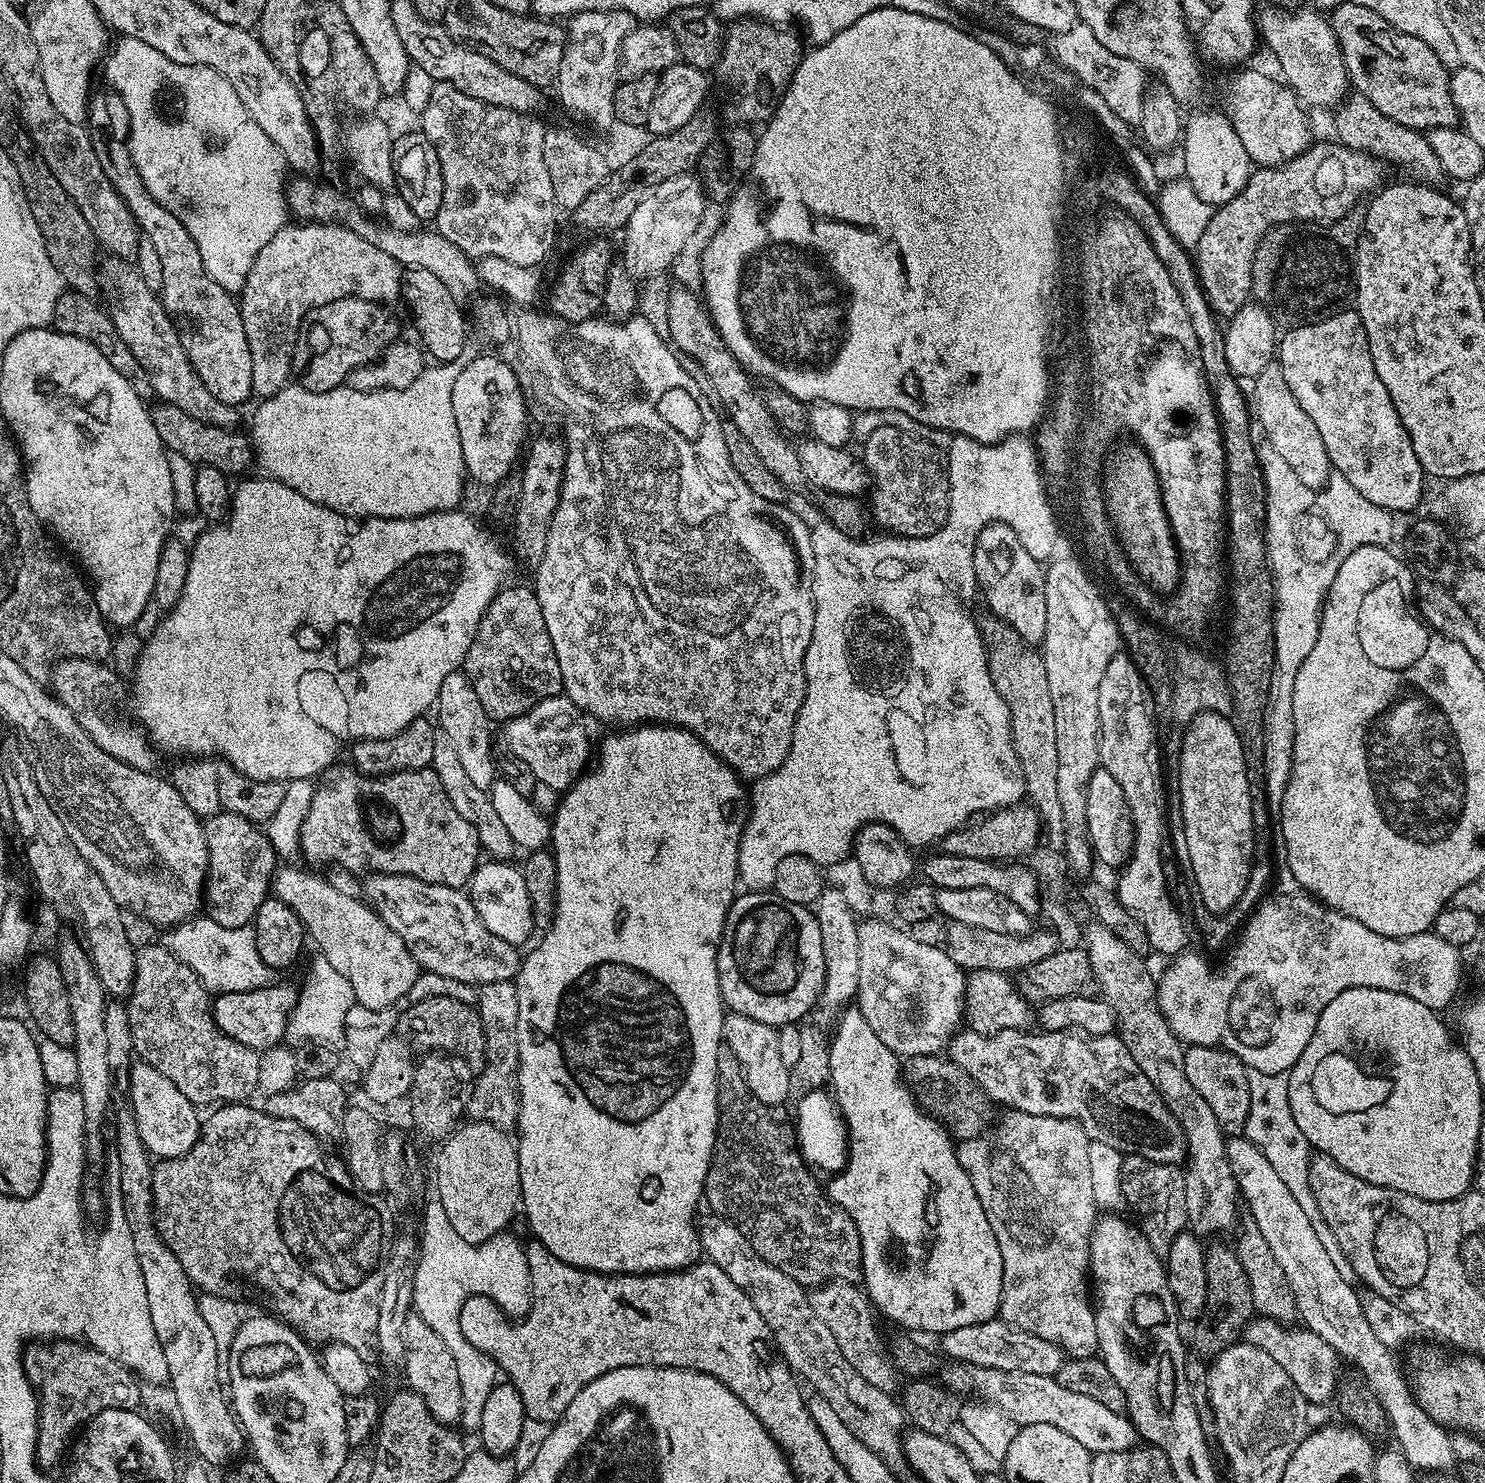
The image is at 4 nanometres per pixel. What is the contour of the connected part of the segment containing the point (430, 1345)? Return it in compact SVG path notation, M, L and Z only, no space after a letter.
M418 1315L406 1318L406 1350L402 1365L407 1387L417 1392L426 1402L430 1414L444 1424L455 1425L462 1414L462 1382L458 1382L458 1366L454 1366L454 1354L439 1334L434 1334L430 1326Z

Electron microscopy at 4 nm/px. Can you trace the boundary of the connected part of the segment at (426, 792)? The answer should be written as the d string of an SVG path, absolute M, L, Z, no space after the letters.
M348 762L333 764L327 772L319 777L316 793L310 802L310 810L306 814L306 822L302 822L300 851L303 859L305 861L308 859L309 862L307 861L307 863L312 866L320 866L316 864L341 864L342 867L356 872L364 863L368 863L367 871L372 874L394 872L398 875L412 875L414 878L425 880L428 883L438 883L442 886L461 889L471 881L472 875L476 873L476 869L482 860L480 839L474 830L474 826L470 826L470 822L466 822L466 818L462 818L462 814L458 814L458 810L454 810L450 798L446 798L446 790L442 786L438 774L432 771L431 767L410 770L409 772L392 772L388 776L368 776Z

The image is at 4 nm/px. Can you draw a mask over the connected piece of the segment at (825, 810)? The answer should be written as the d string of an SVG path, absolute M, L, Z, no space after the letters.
M953 435L946 450L946 471L948 518L952 522L945 524L934 534L911 538L888 538L892 540L860 540L864 538L857 538L855 535L838 530L838 526L827 522L811 525L814 550L812 597L816 599L816 613L814 634L810 634L810 646L806 646L804 659L806 690L800 713L794 722L794 734L788 757L782 762L778 771L766 774L761 780L751 781L750 784L750 811L738 850L740 878L746 878L743 887L749 892L769 891L774 882L774 870L778 870L778 862L782 862L782 858L790 854L810 856L815 864L821 866L836 864L847 856L849 859L854 848L856 833L866 824L890 826L903 838L905 844L919 850L923 844L932 844L935 840L936 843L943 841L944 837L981 814L994 812L997 808L1009 808L1012 804L1019 804L1025 799L1024 775L1012 745L1010 710L1006 702L1002 702L1002 694L994 690L994 682L990 678L988 669L988 649L980 636L974 616L972 620L971 614L960 605L959 598L954 593L948 592L948 584L944 579L948 576L948 563L951 560L960 560L963 556L965 559L970 552L969 537L968 540L964 537L963 530L955 524L955 520L980 520L979 522L995 522L1010 526L1015 530L1024 549L1036 560L1044 562L1053 555L1051 552L1056 548L1058 517L1052 511L1048 495L1044 493L1044 482L1040 474L1035 443L1027 435L1008 436L999 444L983 444L974 438Z

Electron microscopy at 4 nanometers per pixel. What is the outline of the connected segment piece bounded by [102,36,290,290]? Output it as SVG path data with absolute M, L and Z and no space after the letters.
M120 36L117 41L117 44L115 41L114 47L107 53L102 69L104 68L113 90L120 95L120 100L128 111L129 129L127 128L126 132L126 143L134 166L138 166L138 174L142 174L142 182L148 193L159 204L166 206L166 210L170 210L170 214L174 214L178 222L186 226L186 230L190 230L190 238L194 238L194 246L198 246L198 254L202 254L202 266L206 266L206 274L210 274L210 278L214 278L218 286L238 290L246 282L246 274L250 274L250 266L254 266L254 258L258 258L258 250L262 250L262 246L266 246L266 242L270 242L270 238L274 238L274 234L278 234L278 230L282 230L285 224L289 223L290 213L284 175L289 175L290 169L286 158L282 150L278 150L278 146L270 142L266 130L262 130L262 126L254 122L250 110L242 106L242 98L238 98L234 86L230 86L230 82L226 82L226 78L218 74L218 70L207 68L205 64L179 64L166 58L166 54L154 50L154 46L146 46L146 42L138 42L138 38Z

